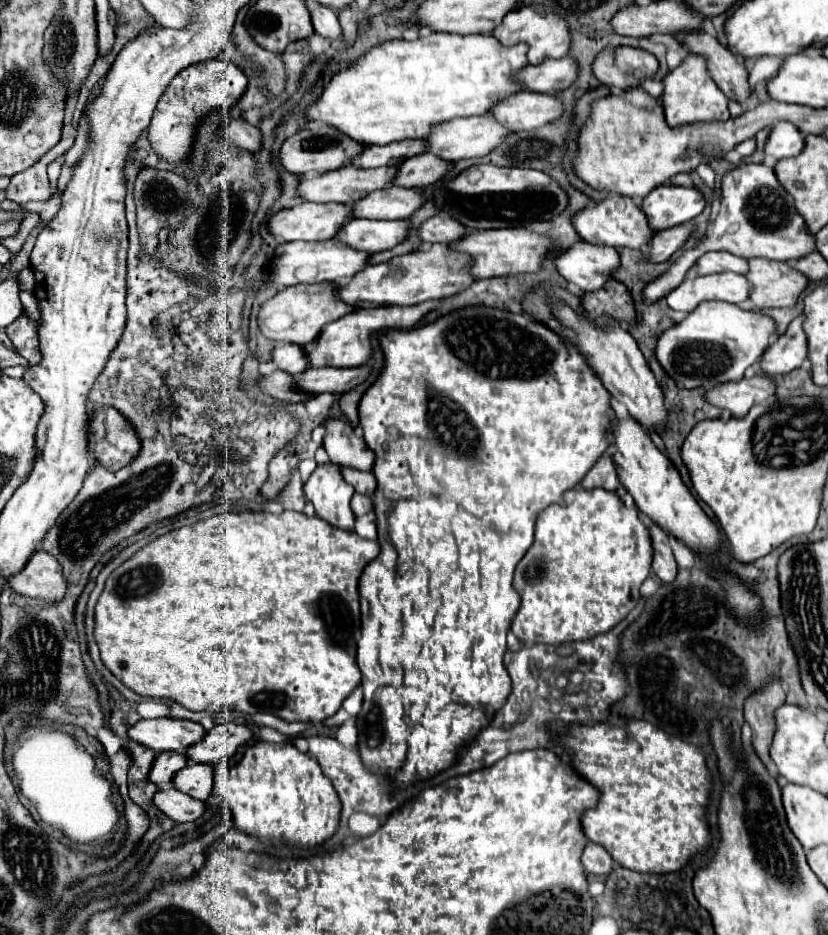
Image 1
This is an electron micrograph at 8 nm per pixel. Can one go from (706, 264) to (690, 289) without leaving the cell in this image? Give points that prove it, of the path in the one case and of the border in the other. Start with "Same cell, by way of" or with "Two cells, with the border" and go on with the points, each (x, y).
Two cells, with the border (700, 275), (717, 274), (720, 272), (727, 271), (745, 275)

